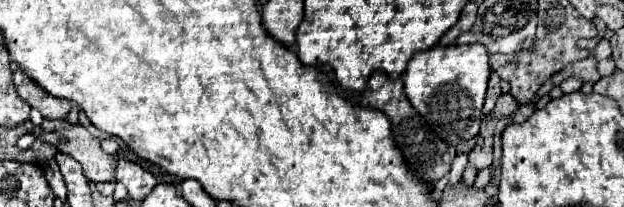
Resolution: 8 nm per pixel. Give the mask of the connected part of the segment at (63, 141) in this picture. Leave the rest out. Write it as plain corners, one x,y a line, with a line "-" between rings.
43,120
41,122
43,138
57,146
59,152
71,154
81,166
83,174
91,182
111,182
115,180
115,166
117,158
105,154
95,140
83,126
73,124
69,126
67,120

